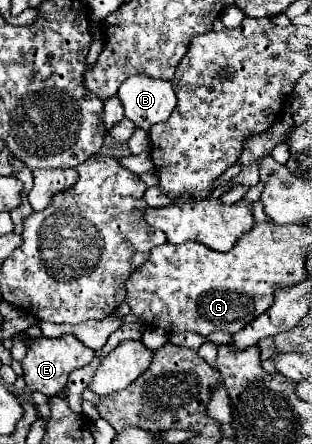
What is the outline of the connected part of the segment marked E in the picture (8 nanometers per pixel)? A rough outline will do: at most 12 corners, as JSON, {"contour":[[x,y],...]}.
{"contour":[[74,335],[40,337],[22,359],[30,391],[56,397],[94,359]]}

